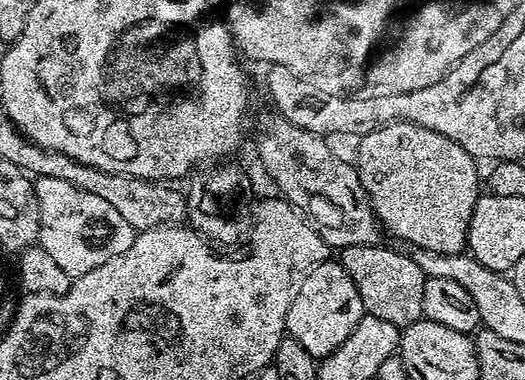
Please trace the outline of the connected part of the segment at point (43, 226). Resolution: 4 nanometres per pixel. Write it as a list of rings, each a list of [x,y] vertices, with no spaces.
[[[37,177],[34,182],[40,209],[40,237],[44,250],[54,256],[54,264],[75,280],[83,274],[122,256],[136,240],[136,231],[107,200],[94,196],[67,180]]]

